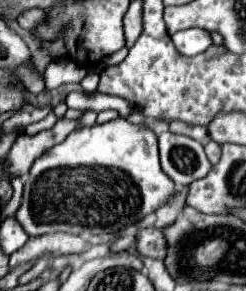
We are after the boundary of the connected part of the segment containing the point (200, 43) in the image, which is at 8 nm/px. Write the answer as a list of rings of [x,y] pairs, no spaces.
[[[189,28],[173,34],[173,44],[183,56],[195,56],[211,46],[209,32],[203,28]]]

